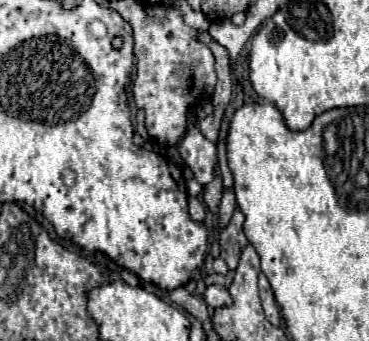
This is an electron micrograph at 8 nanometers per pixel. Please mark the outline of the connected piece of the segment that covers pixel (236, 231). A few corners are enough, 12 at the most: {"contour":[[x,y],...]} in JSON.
{"contour":[[235,209],[221,231],[221,259],[235,269],[247,245],[243,213]]}

